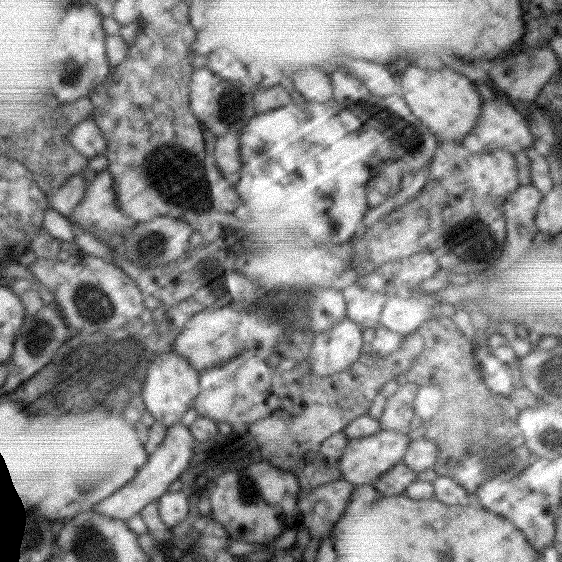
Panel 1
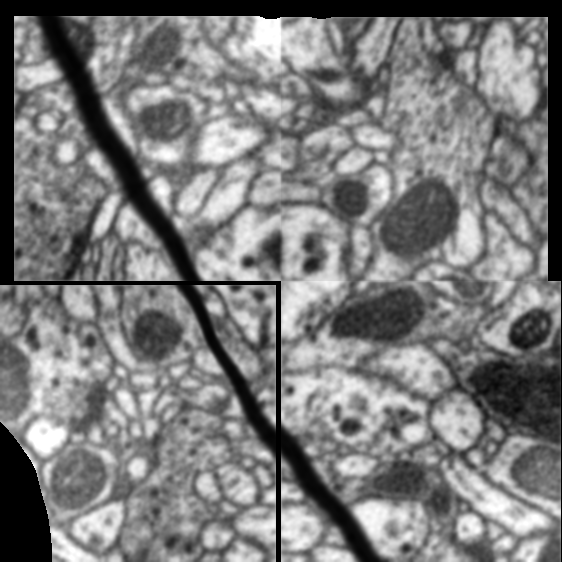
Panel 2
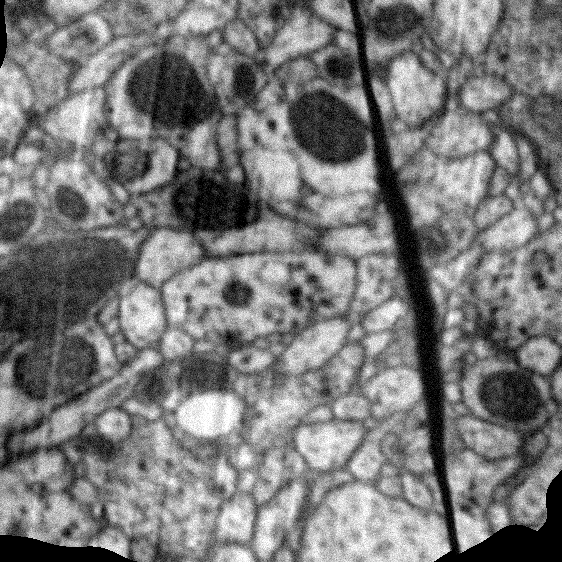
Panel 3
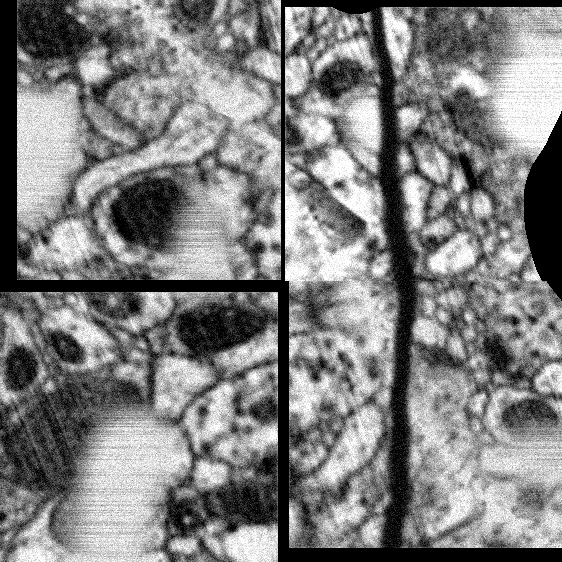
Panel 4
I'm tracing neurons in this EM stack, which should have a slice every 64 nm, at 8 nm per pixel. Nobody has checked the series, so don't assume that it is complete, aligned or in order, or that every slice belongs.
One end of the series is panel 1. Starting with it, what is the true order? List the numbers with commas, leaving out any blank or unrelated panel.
1, 2, 3, 4

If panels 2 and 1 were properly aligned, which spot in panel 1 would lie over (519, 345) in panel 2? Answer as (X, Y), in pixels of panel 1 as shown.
(104, 314)

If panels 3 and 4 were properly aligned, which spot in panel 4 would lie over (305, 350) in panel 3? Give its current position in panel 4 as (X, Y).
(357, 439)

